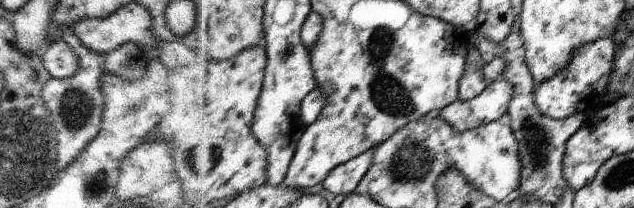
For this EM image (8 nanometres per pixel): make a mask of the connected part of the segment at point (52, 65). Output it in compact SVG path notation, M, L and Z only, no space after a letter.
M63 39L45 47L42 64L51 78L70 78L78 68L75 50Z

